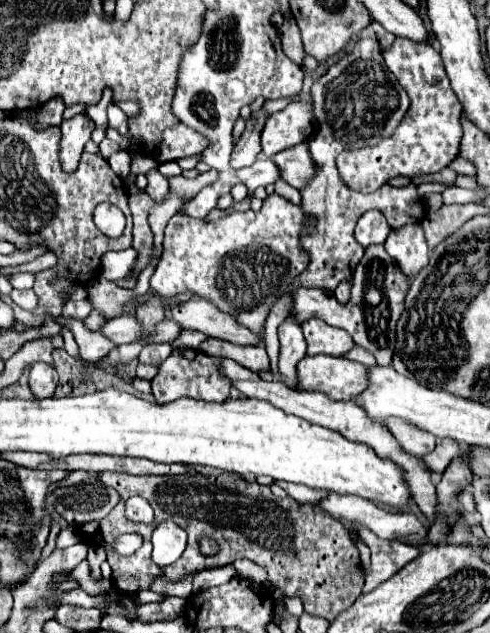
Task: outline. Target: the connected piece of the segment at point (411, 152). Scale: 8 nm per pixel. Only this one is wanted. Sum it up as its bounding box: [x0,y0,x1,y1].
[337,37,463,193]

